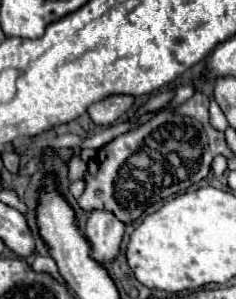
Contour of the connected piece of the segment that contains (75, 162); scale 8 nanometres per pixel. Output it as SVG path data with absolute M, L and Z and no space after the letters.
M76 154L70 160L70 178L78 180L78 178L84 178L84 174L86 174L86 162L80 158L80 154Z

